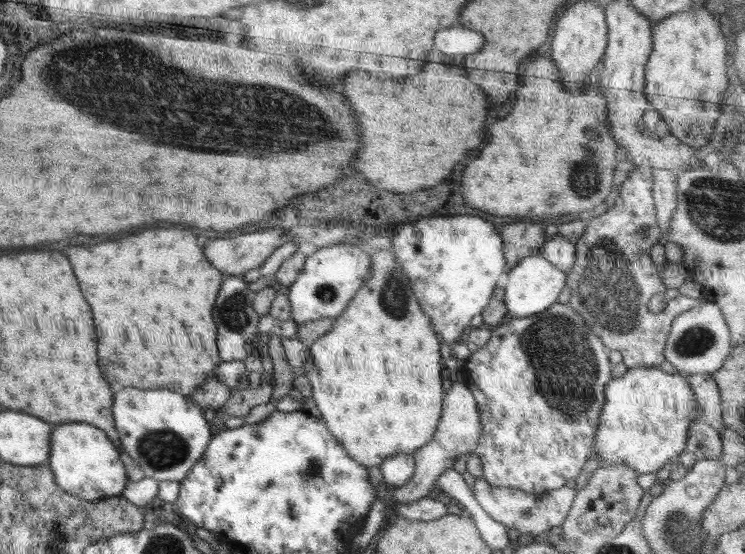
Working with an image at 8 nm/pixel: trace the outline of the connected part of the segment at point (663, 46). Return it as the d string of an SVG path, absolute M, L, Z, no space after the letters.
M690 8L651 26L651 33L653 49L645 69L645 97L680 142L694 149L710 148L708 138L720 116L718 98L728 86L726 40L718 20L704 8Z

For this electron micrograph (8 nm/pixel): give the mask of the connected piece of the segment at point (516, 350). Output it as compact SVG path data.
M558 300L554 303L554 306L550 306L542 314L534 314L530 318L509 318L498 327L492 329L490 340L484 346L480 346L479 349L472 352L464 362L462 369L462 372L468 374L468 388L476 399L483 428L477 444L477 450L474 453L482 463L482 479L484 481L505 490L514 488L514 490L522 490L526 494L540 496L544 492L563 488L569 480L578 477L578 473L582 470L584 463L592 456L594 433L598 428L599 416L606 400L605 388L611 379L610 372L614 366L608 359L609 351L602 344L602 341L589 329L589 326L584 324L584 319L579 314L576 314L574 310L570 310L570 306L558 304Z

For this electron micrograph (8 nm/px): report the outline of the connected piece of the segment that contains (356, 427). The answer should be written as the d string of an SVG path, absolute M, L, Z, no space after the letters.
M380 249L371 254L371 271L368 279L364 281L362 288L358 290L354 298L349 302L346 310L335 319L335 325L330 332L327 332L322 338L319 338L312 346L311 353L314 360L314 367L307 374L311 383L312 397L316 401L318 410L320 410L321 419L326 423L330 434L338 441L338 444L347 450L350 458L359 462L362 466L380 467L386 458L394 456L399 452L404 454L413 453L415 450L422 448L431 441L443 409L443 396L445 390L442 389L442 357L440 355L440 337L432 328L429 318L422 312L419 307L418 299L410 287L410 279L397 265L391 250Z

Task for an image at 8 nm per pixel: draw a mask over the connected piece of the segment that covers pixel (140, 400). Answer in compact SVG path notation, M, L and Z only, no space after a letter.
M122 388L114 394L113 410L115 429L120 442L132 460L141 467L145 477L160 482L180 482L187 478L190 469L203 458L204 450L213 437L213 429L204 418L204 410L185 394L176 394L172 390L140 390L140 388Z

